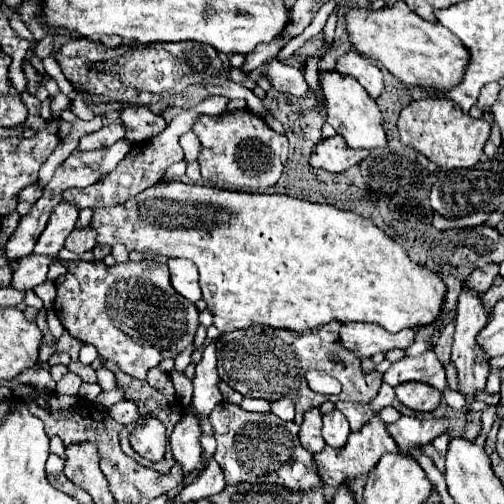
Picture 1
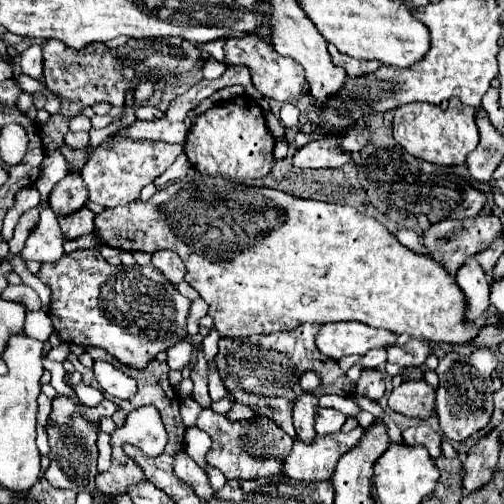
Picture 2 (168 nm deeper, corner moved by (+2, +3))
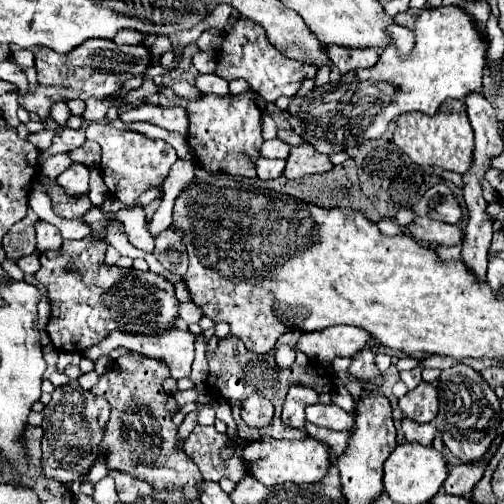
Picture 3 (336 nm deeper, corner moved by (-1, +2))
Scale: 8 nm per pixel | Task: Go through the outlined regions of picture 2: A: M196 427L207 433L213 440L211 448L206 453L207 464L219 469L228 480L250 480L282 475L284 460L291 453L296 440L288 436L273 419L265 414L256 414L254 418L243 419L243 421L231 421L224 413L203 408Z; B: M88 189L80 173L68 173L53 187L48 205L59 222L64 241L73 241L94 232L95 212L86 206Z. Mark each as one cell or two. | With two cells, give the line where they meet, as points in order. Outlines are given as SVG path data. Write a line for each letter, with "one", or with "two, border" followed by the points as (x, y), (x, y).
A: one
B: two, border (85, 206), (71, 213), (58, 220)

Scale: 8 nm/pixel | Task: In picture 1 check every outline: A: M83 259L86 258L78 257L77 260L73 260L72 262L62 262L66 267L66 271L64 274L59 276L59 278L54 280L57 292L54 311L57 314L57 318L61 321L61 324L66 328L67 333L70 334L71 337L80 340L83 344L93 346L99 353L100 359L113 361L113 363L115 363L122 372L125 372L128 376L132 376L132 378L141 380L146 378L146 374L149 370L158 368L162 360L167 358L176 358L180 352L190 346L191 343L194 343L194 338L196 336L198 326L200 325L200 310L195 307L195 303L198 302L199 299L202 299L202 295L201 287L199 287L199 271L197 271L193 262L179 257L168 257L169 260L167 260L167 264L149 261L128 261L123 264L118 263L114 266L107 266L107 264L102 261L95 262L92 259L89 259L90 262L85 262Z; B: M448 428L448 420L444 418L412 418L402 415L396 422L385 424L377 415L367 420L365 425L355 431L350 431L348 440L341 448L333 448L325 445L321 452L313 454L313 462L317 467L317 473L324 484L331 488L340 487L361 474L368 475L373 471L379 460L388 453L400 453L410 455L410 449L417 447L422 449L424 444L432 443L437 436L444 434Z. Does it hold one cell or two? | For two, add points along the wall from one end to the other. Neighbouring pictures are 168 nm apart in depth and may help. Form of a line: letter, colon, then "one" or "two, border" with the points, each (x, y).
A: two, border (166, 264), (169, 282), (172, 287), (180, 295), (194, 303)
B: two, border (386, 425), (385, 428), (398, 450)

